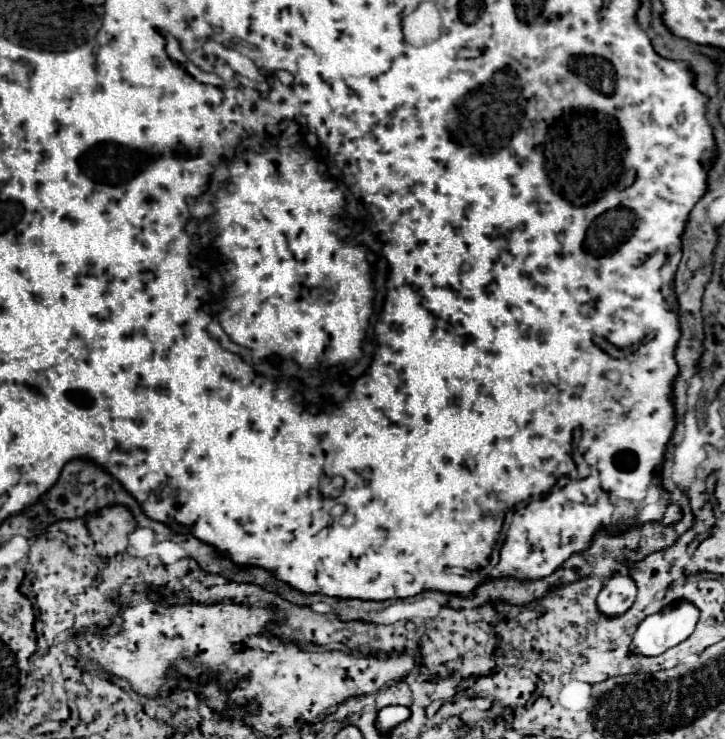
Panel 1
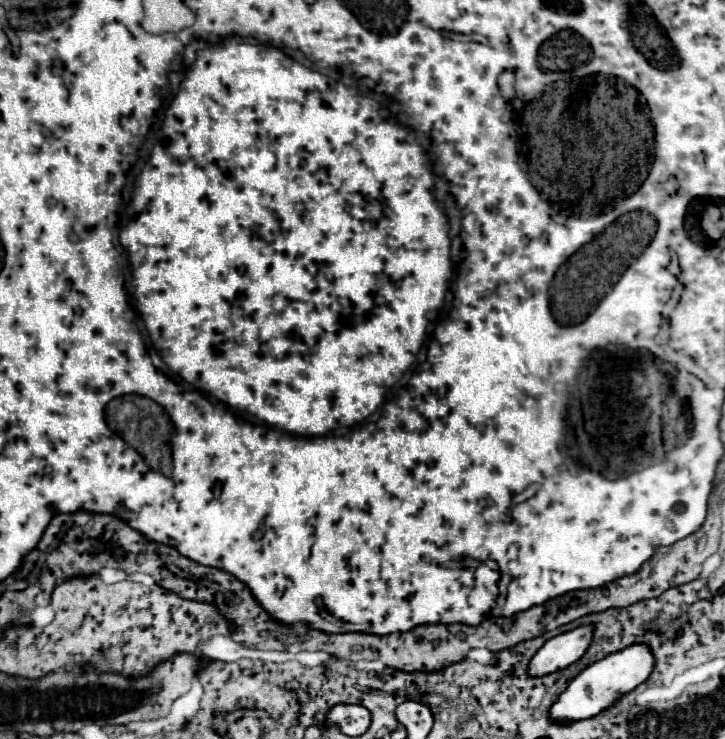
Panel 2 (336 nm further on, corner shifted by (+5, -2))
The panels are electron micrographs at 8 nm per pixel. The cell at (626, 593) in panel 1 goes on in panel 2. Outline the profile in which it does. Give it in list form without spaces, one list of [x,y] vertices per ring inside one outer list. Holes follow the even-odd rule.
[[[591,624],[579,626],[575,630],[563,632],[551,640],[545,642],[543,648],[537,650],[529,664],[529,674],[531,676],[545,676],[555,670],[567,668],[569,664],[577,662],[585,650],[591,644]]]

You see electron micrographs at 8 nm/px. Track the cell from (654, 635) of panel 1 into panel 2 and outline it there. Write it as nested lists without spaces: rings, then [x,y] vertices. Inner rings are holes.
[[[631,644],[631,648],[623,648],[623,652],[613,652],[611,656],[605,656],[603,660],[587,666],[577,678],[571,680],[567,690],[551,706],[551,720],[573,722],[599,714],[601,710],[613,706],[613,702],[619,700],[625,692],[631,692],[633,688],[643,684],[653,672],[653,666],[655,666],[655,656],[651,648],[647,648],[647,644]]]

